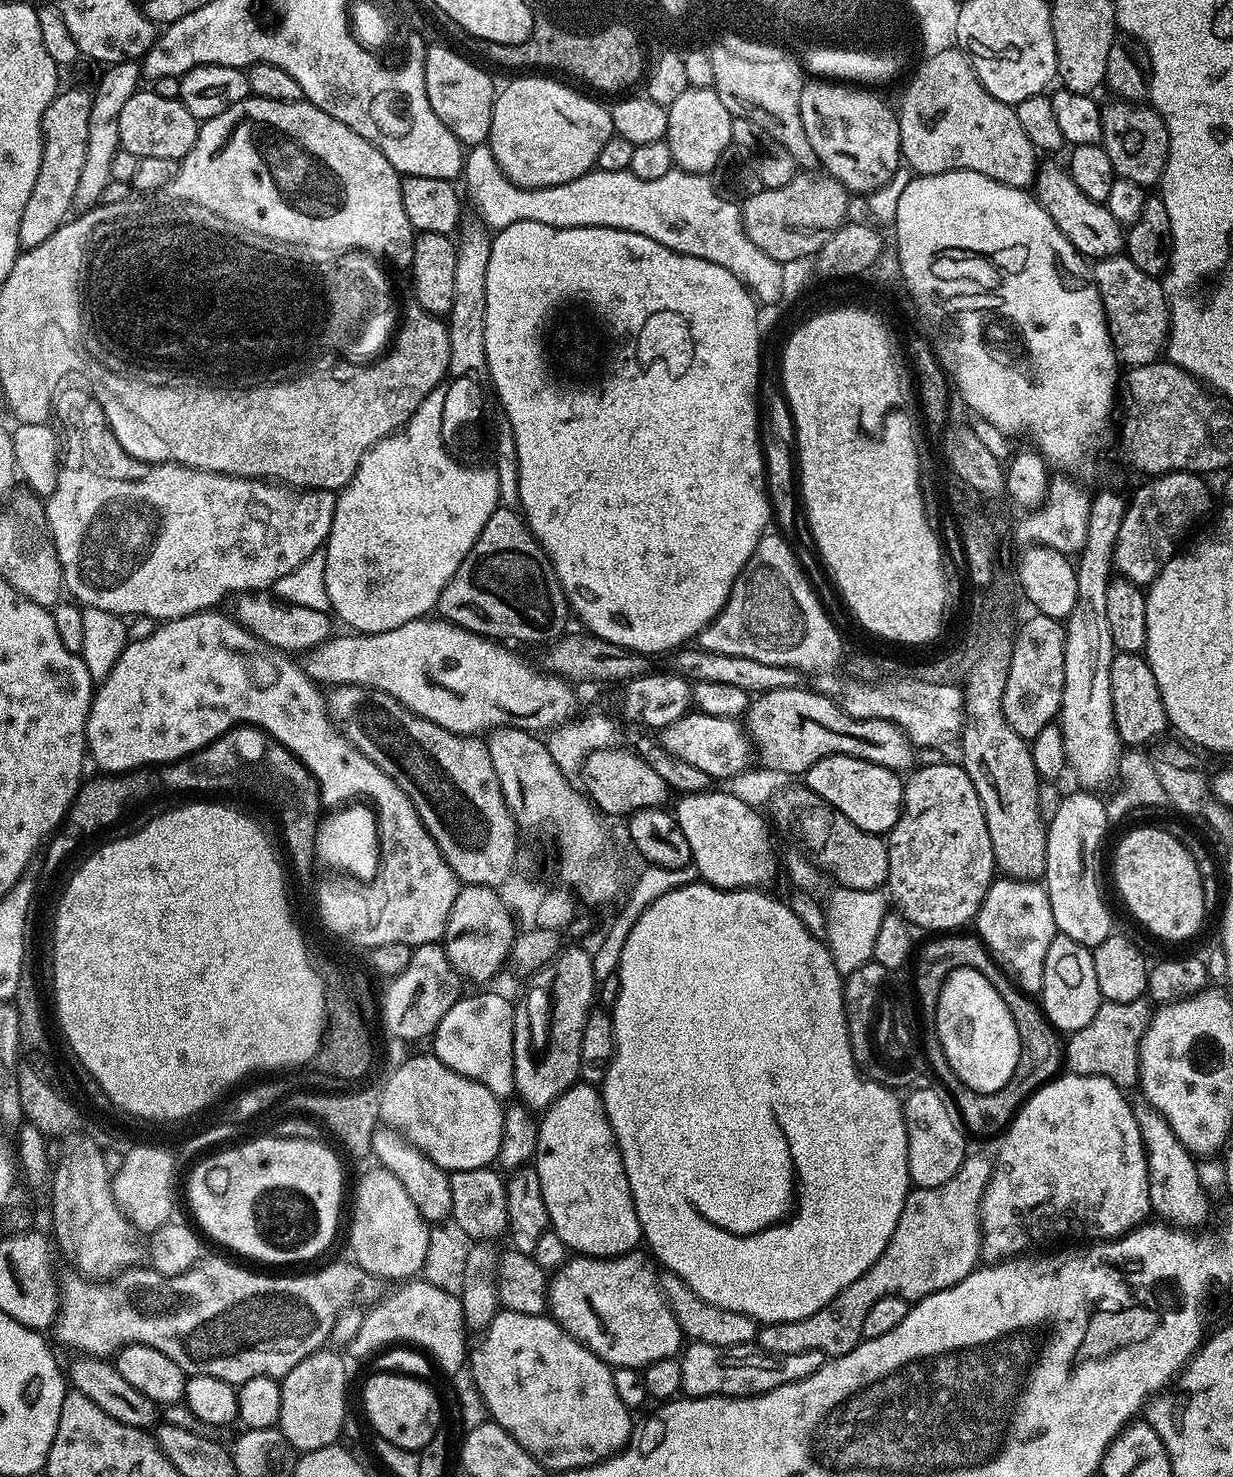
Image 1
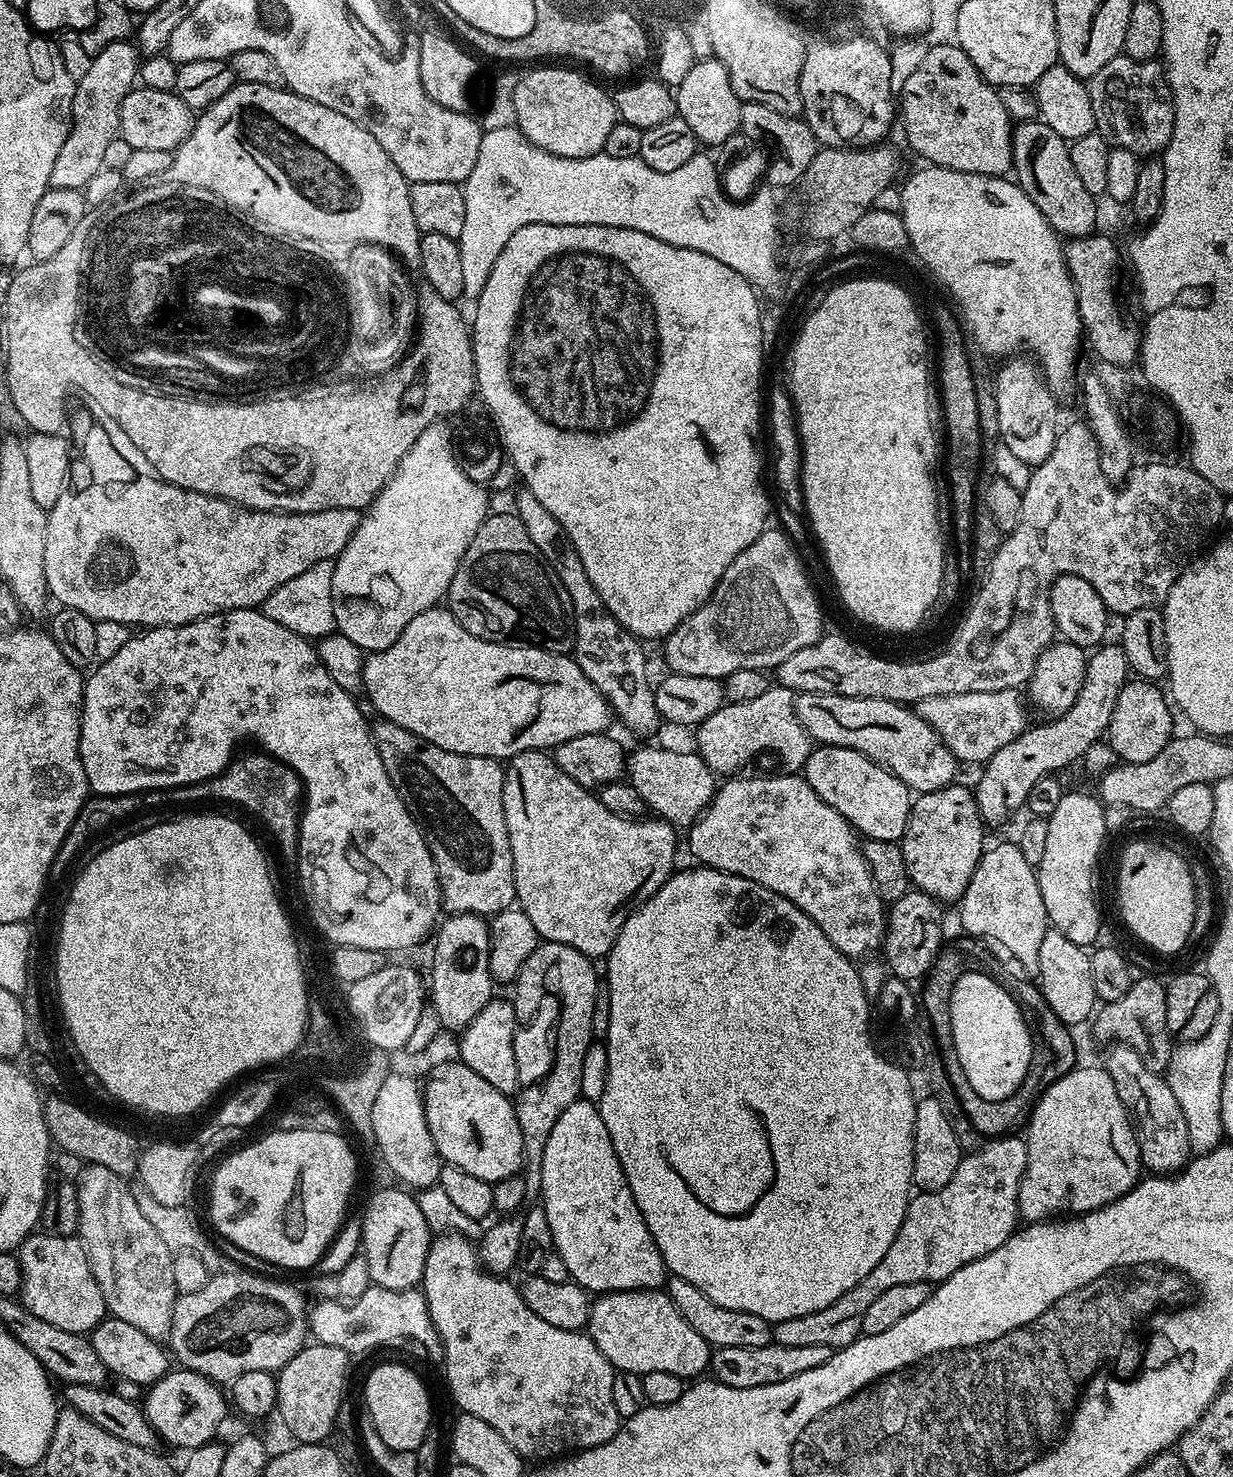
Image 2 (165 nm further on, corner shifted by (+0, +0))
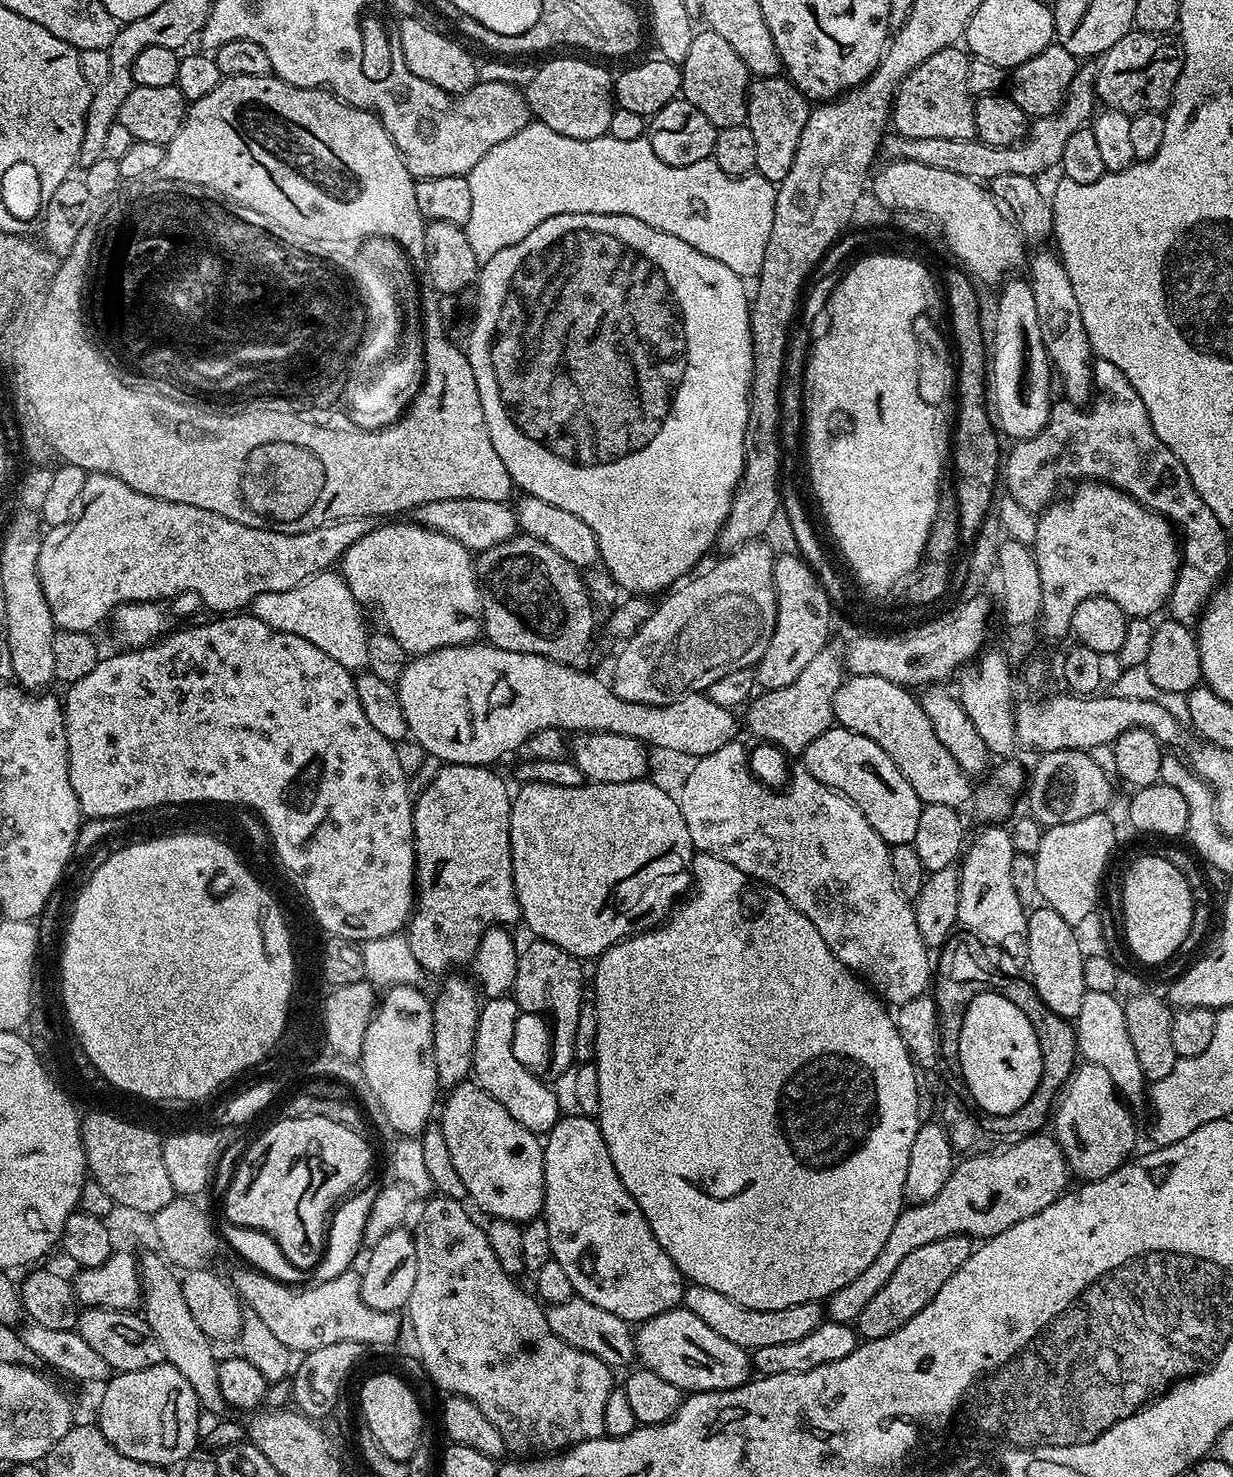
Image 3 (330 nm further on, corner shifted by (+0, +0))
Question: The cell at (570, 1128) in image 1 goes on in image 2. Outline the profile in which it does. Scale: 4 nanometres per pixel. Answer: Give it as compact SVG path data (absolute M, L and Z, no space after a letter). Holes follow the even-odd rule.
M575 1100L559 1115L546 1140L538 1183L546 1222L550 1222L553 1249L562 1262L566 1262L569 1277L585 1292L603 1294L639 1288L656 1290L665 1283L664 1259L642 1218L642 1210L638 1210L638 1202L634 1202L630 1182L626 1182L614 1142L610 1142L610 1130L606 1130L606 1122L602 1122L600 1109L593 1101Z

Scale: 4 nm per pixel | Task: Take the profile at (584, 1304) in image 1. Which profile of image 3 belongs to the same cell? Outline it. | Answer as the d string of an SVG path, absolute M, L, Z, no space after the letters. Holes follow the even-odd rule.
M683 1306L672 1308L669 1312L663 1312L643 1321L635 1329L634 1335L636 1360L654 1374L666 1378L666 1382L674 1382L674 1386L678 1386L685 1394L737 1388L747 1384L754 1372L749 1353L745 1349L734 1346L734 1342L726 1342L726 1338L722 1338L722 1334L714 1334L714 1330L710 1330L710 1326L706 1326L706 1322L702 1322L702 1318L690 1314L690 1310Z

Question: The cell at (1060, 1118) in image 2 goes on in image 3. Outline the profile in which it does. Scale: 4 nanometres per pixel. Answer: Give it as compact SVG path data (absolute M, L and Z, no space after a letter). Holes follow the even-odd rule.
M1087 1062L1081 1063L1072 1073L1071 1079L1063 1089L1058 1103L1054 1108L1054 1135L1064 1156L1068 1159L1068 1166L1073 1177L1081 1176L1081 1181L1101 1180L1114 1170L1118 1170L1133 1155L1132 1147L1136 1144L1136 1128L1132 1125L1129 1105L1120 1099L1114 1082L1102 1066L1094 1066Z

